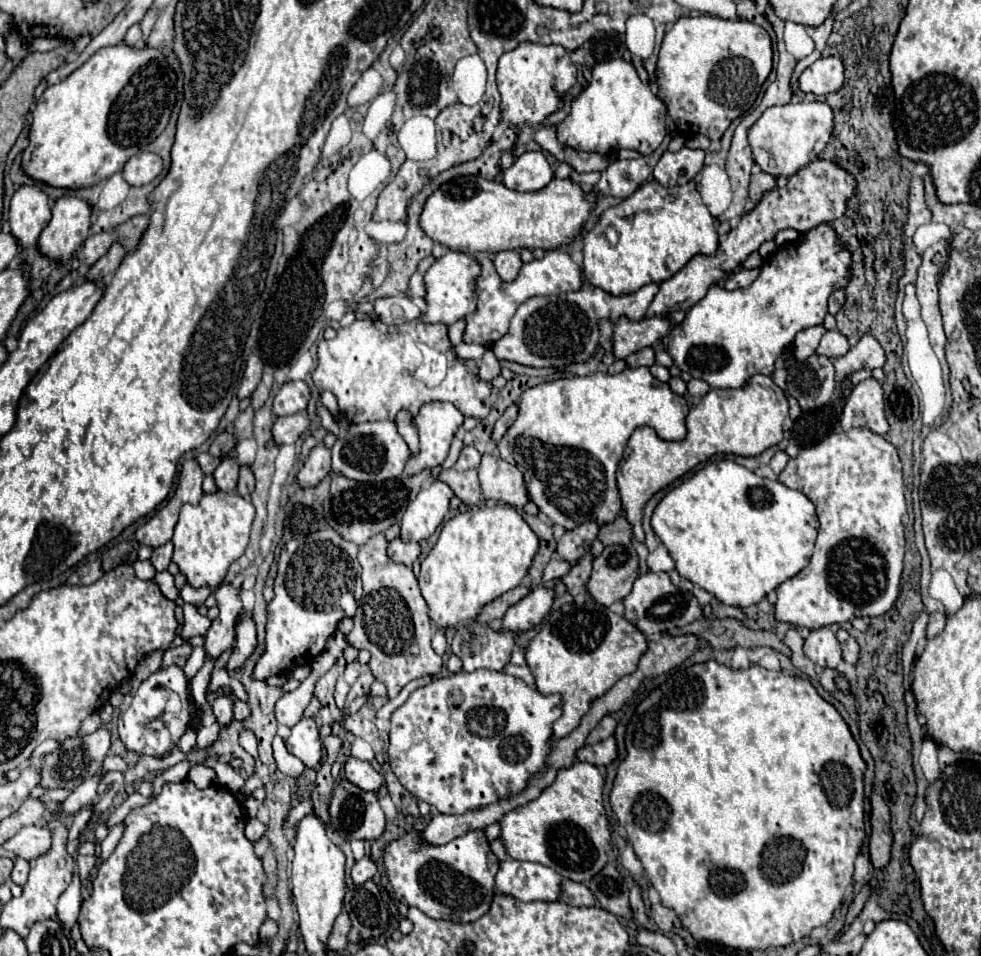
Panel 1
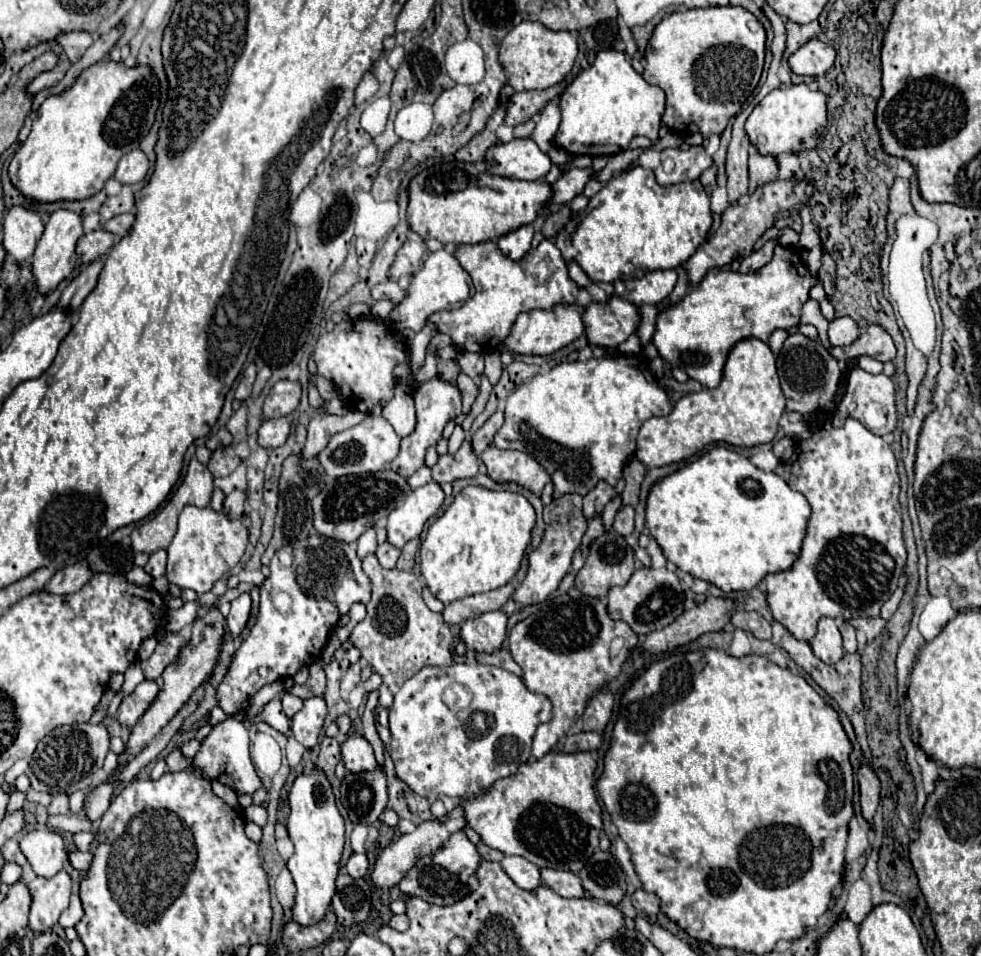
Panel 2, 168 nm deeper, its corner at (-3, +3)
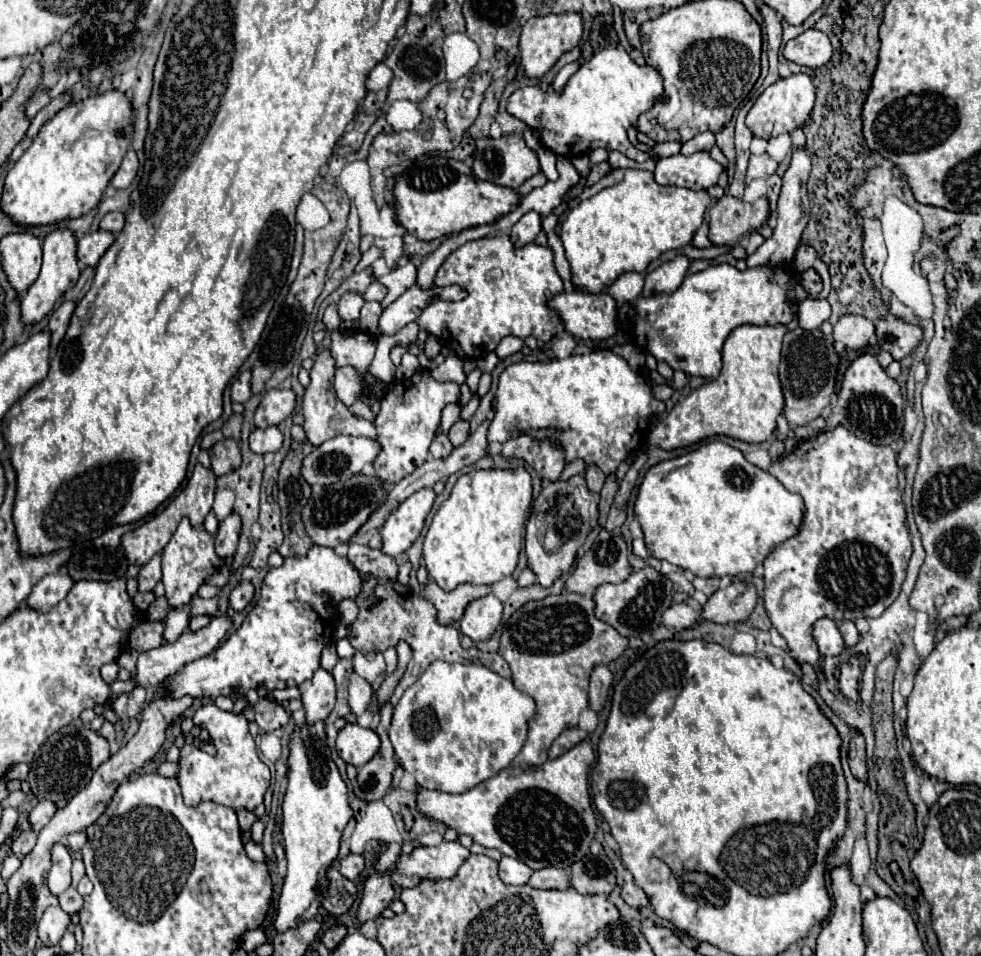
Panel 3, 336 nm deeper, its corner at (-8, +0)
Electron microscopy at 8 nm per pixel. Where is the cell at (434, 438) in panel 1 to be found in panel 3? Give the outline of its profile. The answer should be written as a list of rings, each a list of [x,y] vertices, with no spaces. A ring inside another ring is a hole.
[[[416,370],[414,376],[404,378],[394,392],[388,392],[382,398],[382,410],[376,416],[374,424],[378,430],[378,440],[382,452],[374,460],[374,472],[390,484],[406,478],[418,464],[424,464],[428,458],[428,448],[434,440],[434,434],[440,426],[440,416],[446,404],[458,404],[460,386],[454,382],[438,382],[428,370]]]

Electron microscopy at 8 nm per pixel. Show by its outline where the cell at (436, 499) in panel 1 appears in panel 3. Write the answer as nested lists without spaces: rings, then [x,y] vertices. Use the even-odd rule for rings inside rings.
[[[422,488],[406,498],[396,512],[388,516],[382,526],[382,552],[390,556],[398,556],[406,552],[414,540],[420,536],[424,528],[424,520],[436,500],[436,492],[432,488]]]

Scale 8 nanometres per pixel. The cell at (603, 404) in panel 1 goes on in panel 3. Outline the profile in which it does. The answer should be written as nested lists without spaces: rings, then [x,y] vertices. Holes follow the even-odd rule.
[[[596,350],[586,356],[568,356],[564,360],[512,364],[500,376],[494,410],[496,416],[488,430],[490,442],[504,444],[512,438],[514,430],[520,434],[550,430],[552,438],[556,438],[556,444],[564,452],[566,464],[582,460],[586,466],[596,464],[598,468],[602,468],[606,476],[610,476],[628,456],[632,456],[638,450],[638,442],[644,440],[648,432],[650,418],[654,414],[666,412],[666,406],[662,400],[654,396],[646,378],[632,370],[624,358],[612,354],[612,350]]]

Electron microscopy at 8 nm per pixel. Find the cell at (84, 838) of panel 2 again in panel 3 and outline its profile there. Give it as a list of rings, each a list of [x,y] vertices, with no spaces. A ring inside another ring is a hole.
[[[76,832],[76,834],[70,834],[70,836],[68,836],[66,844],[68,844],[68,848],[72,848],[72,850],[80,852],[80,850],[84,848],[86,840],[88,840],[88,838],[86,838],[86,832]]]

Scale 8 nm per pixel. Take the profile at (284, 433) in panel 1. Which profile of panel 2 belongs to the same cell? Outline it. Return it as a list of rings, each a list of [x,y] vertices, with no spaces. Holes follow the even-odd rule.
[[[285,417],[267,419],[257,431],[257,443],[265,449],[275,449],[285,443],[287,435],[289,435],[289,423],[285,421]]]

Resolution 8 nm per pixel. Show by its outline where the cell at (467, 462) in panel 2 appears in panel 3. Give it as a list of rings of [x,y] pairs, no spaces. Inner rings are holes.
[[[436,434],[434,442],[432,442],[432,446],[430,446],[432,458],[446,458],[446,456],[450,456],[452,450],[454,450],[454,446],[452,446],[452,442],[448,440],[448,436]]]

